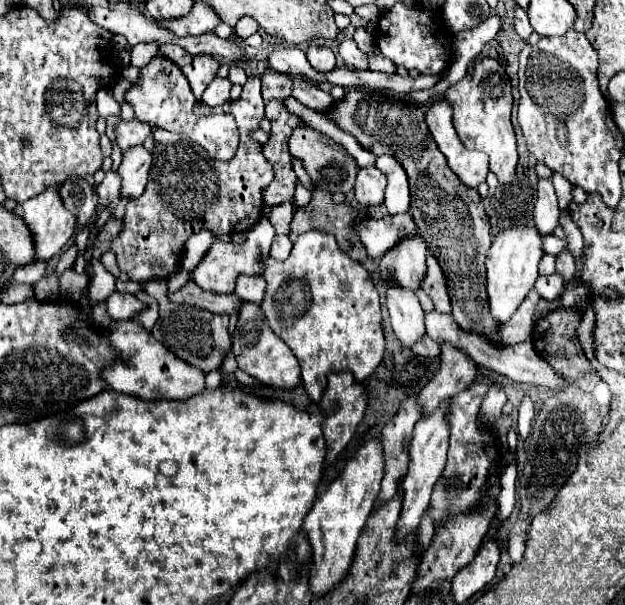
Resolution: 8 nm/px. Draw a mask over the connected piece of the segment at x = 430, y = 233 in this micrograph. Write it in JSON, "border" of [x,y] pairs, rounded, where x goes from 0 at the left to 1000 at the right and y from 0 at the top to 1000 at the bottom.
{"border":[[[563,147],[550,167],[538,167],[525,193],[554,220],[566,223],[573,236],[598,256],[627,256],[656,296],[662,365],[688,418],[707,438],[717,484],[723,494],[723,524],[742,547],[765,550],[790,570],[806,570],[797,540],[800,534],[784,521],[778,488],[774,428],[784,412],[784,369],[762,312],[739,306],[726,283],[714,273],[714,260],[694,240],[678,200],[678,183],[662,170],[605,150]]]}

